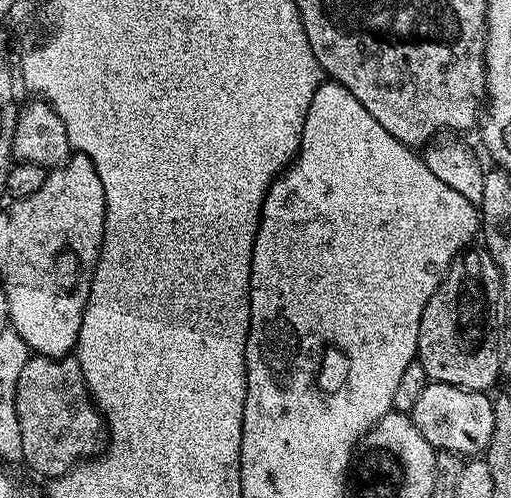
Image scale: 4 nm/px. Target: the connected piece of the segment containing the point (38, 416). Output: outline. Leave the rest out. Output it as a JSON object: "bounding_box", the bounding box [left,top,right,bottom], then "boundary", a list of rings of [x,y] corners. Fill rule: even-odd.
{"bounding_box":[16,356,105,480],"boundary":[[[29,356],[18,375],[16,406],[23,461],[44,480],[70,472],[85,456],[95,456],[105,449],[104,416],[96,409],[82,368],[74,356]]]}

